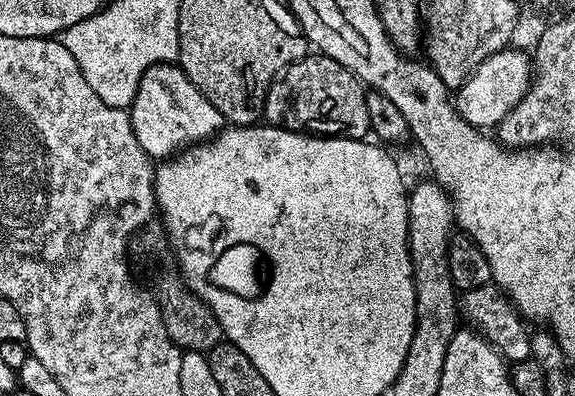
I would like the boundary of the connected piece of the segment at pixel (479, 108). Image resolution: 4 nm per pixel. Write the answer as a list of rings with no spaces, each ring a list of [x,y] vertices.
[[[506,47],[479,63],[471,76],[463,82],[455,93],[455,108],[464,121],[471,123],[478,131],[489,131],[500,125],[501,120],[509,114],[527,95],[529,83],[533,80],[533,63],[528,52]]]

